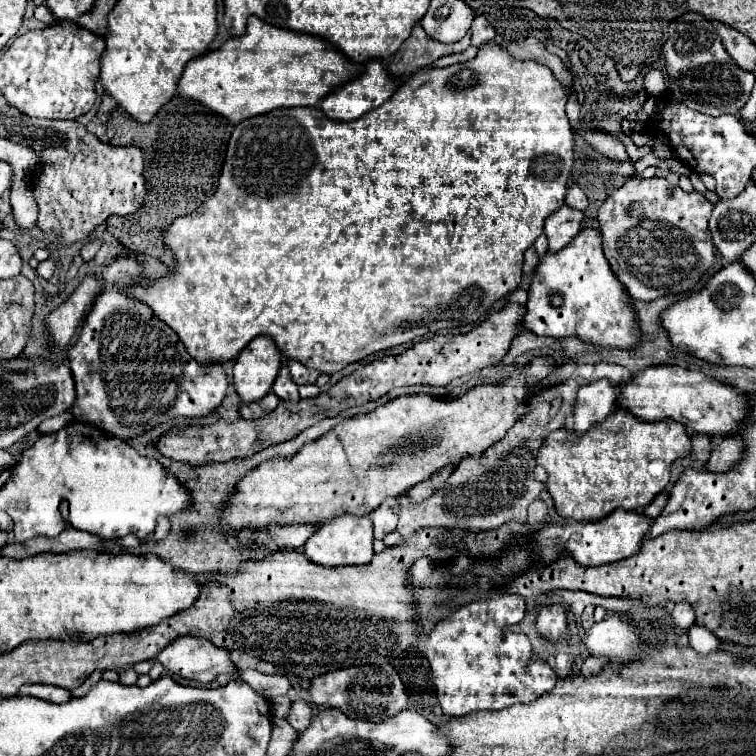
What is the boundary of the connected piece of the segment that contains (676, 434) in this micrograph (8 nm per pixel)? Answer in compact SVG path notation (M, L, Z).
M617 409L585 435L567 429L551 433L539 449L537 463L549 473L547 491L561 517L601 521L613 509L645 509L669 483L675 459L691 455L691 439L675 421L645 423Z

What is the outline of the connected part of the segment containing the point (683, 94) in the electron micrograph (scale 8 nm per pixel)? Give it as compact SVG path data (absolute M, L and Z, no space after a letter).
M685 13L669 25L669 39L663 47L665 69L673 83L667 83L667 89L661 97L663 103L673 105L681 103L693 111L719 117L723 113L737 113L749 99L755 85L755 75L743 71L725 51L721 37L711 21L699 13Z

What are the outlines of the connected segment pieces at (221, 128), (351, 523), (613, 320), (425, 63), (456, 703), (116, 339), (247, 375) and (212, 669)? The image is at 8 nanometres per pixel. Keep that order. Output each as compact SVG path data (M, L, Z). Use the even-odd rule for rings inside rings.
M187 99L169 101L153 121L145 125L131 119L123 107L115 107L107 121L109 143L137 145L145 153L147 197L137 213L121 219L107 219L107 231L129 251L157 257L167 267L175 267L177 261L173 261L173 253L163 243L161 233L173 223L173 219L193 213L213 195L233 127L231 121L211 113L201 103L193 105L193 101Z
M339 515L333 517L307 539L303 545L303 555L323 567L341 567L341 565L367 565L373 557L373 525L369 517L357 515Z
M581 229L573 243L565 245L563 251L547 251L541 257L529 287L529 301L521 327L547 337L577 335L581 341L601 347L627 349L639 343L635 311L625 287L613 277L609 263L605 261L599 231Z
M417 23L413 27L411 37L401 45L401 49L389 59L385 69L393 77L407 77L423 67L429 67L435 59L441 55L451 55L451 53L461 53L470 46L471 32L469 31L459 43L455 45L441 45L437 41L431 41L421 25Z
M503 593L487 597L485 601L473 601L435 625L425 641L425 657L431 665L435 693L445 715L463 717L481 709L505 709L515 703L531 703L555 687L555 671L545 665L545 661L529 661L533 649L529 649L529 657L521 661L521 657L509 653L509 645L505 645L507 627L521 623L525 611L527 605L521 595ZM529 663L537 665L525 669Z
M117 257L111 265L103 267L103 291L85 317L75 345L67 351L69 369L77 391L73 403L75 419L83 423L103 423L103 429L119 439L143 435L155 425L177 417L205 417L223 401L227 389L227 377L221 365L209 365L209 369L205 369L197 363L185 351L177 333L155 317L143 301L129 295L129 291L137 285L147 287L147 279L143 273L143 263L135 257Z
M255 337L235 359L233 385L243 403L263 399L279 373L283 355L269 337Z
M177 637L157 655L157 661L161 661L167 671L203 685L211 683L219 673L237 673L229 651L201 637Z

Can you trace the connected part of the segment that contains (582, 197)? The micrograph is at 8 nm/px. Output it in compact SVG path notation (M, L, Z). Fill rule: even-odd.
M573 183L567 191L567 197L565 197L565 205L569 207L575 207L575 209L581 209L585 211L587 209L587 195L581 191L581 187L577 183Z

